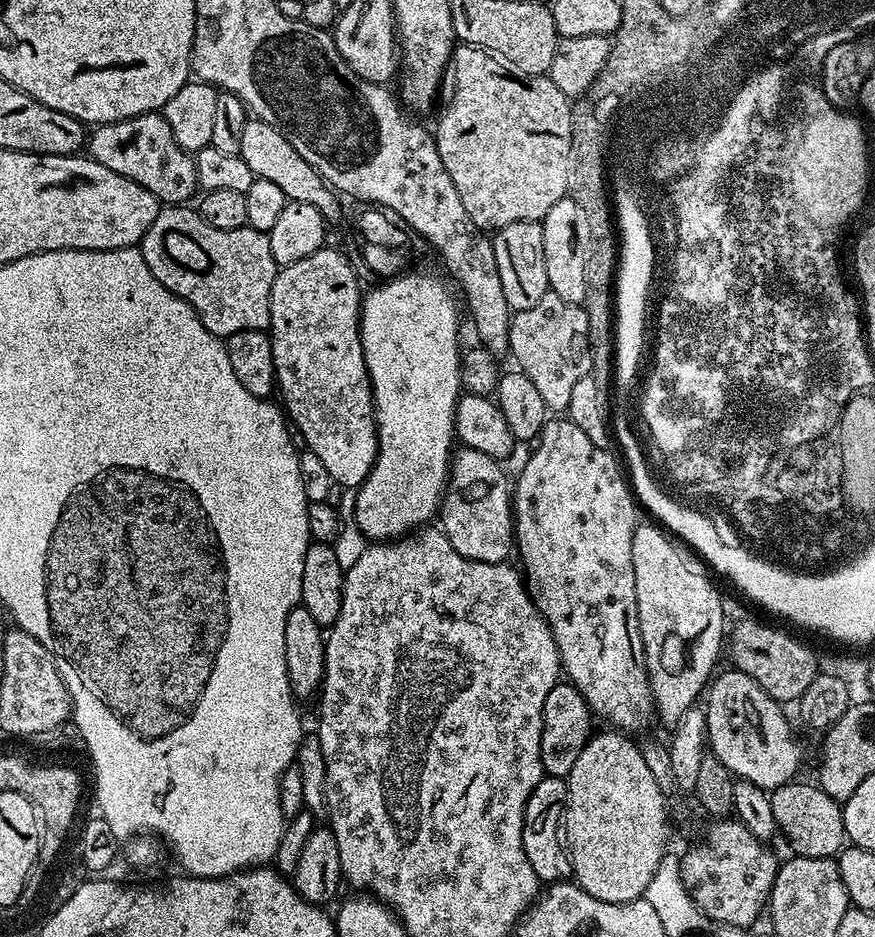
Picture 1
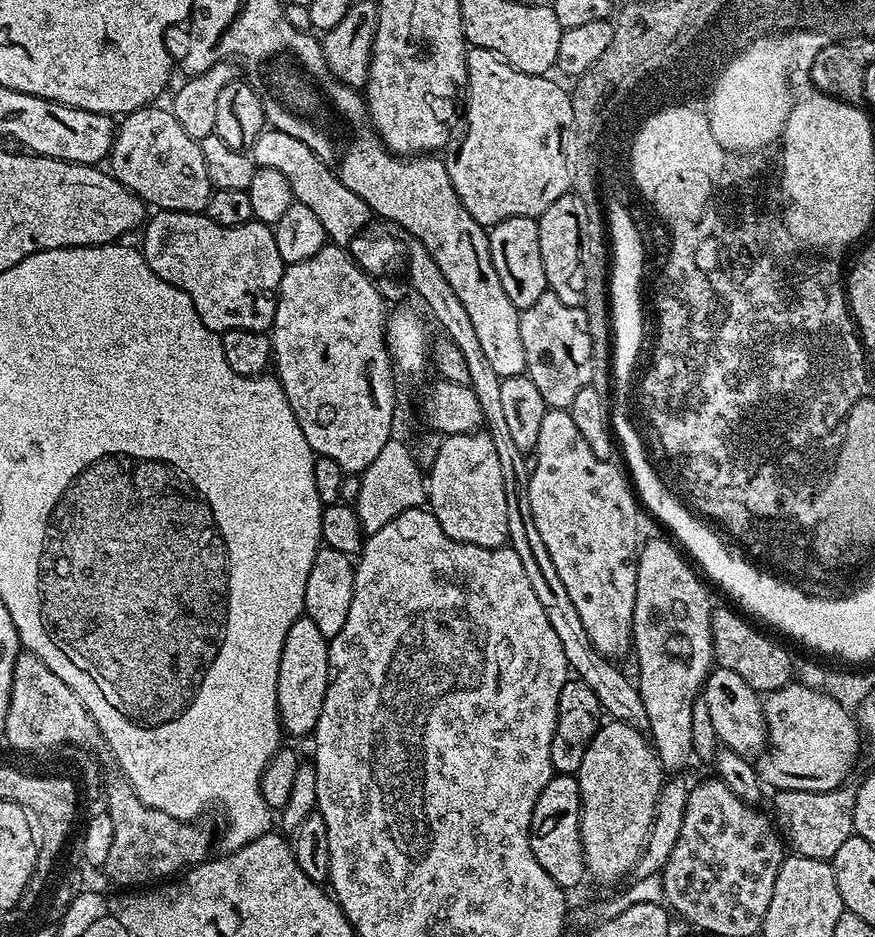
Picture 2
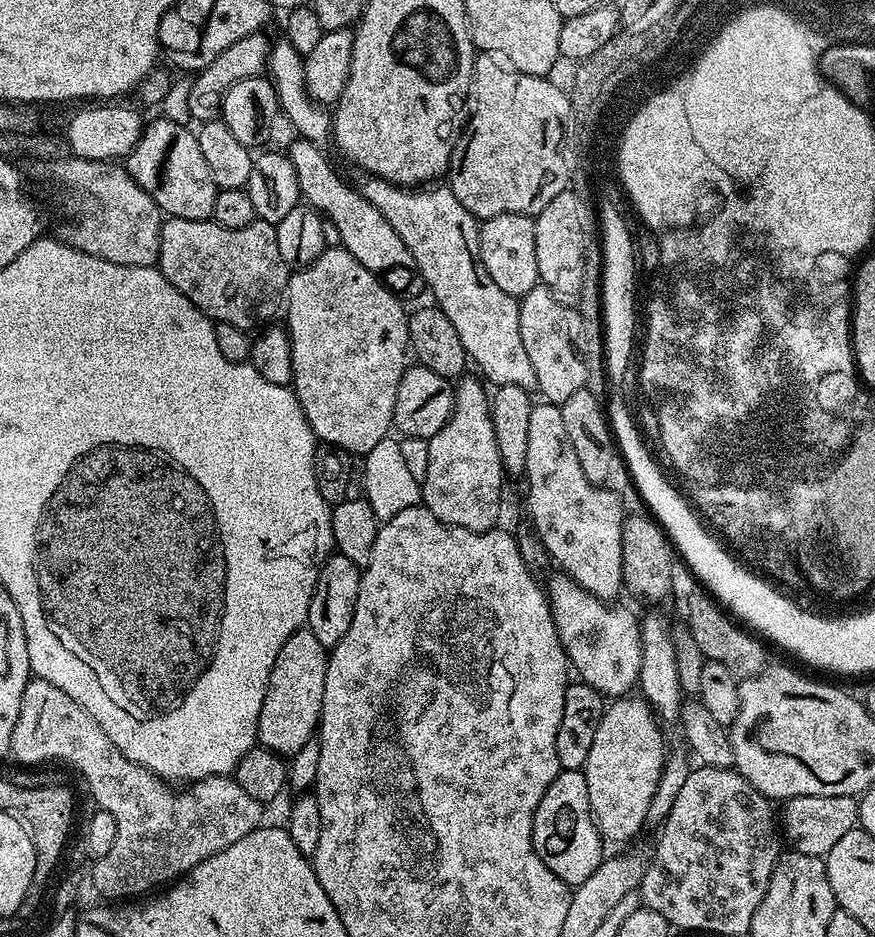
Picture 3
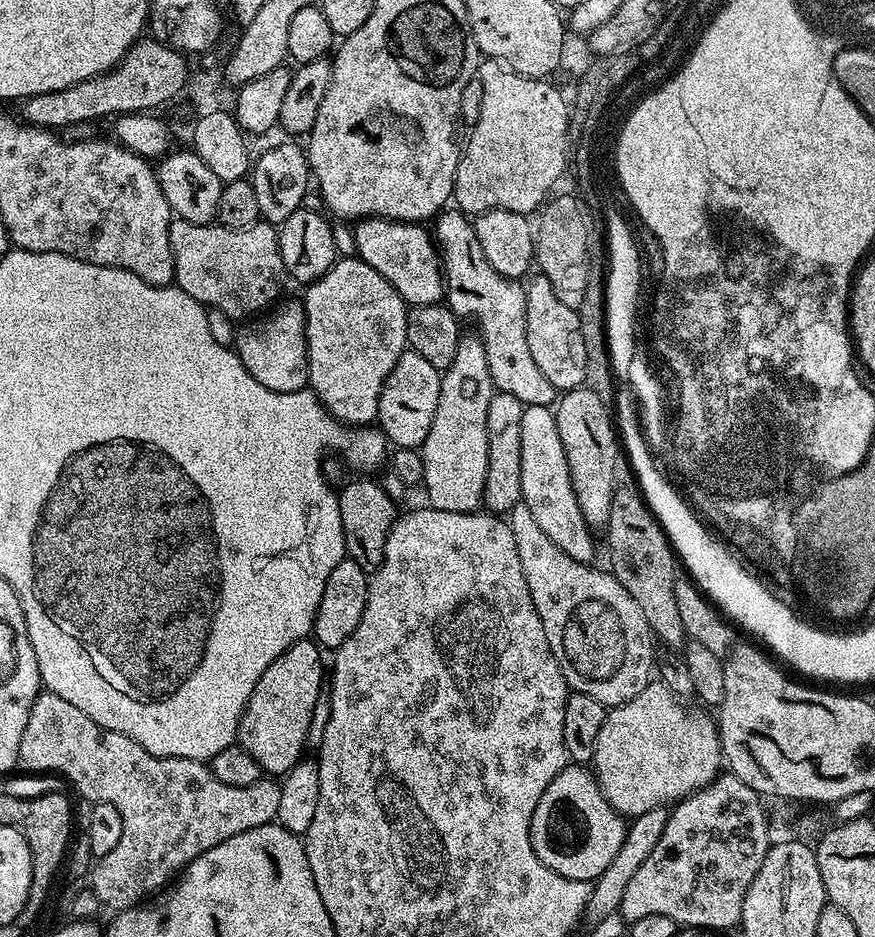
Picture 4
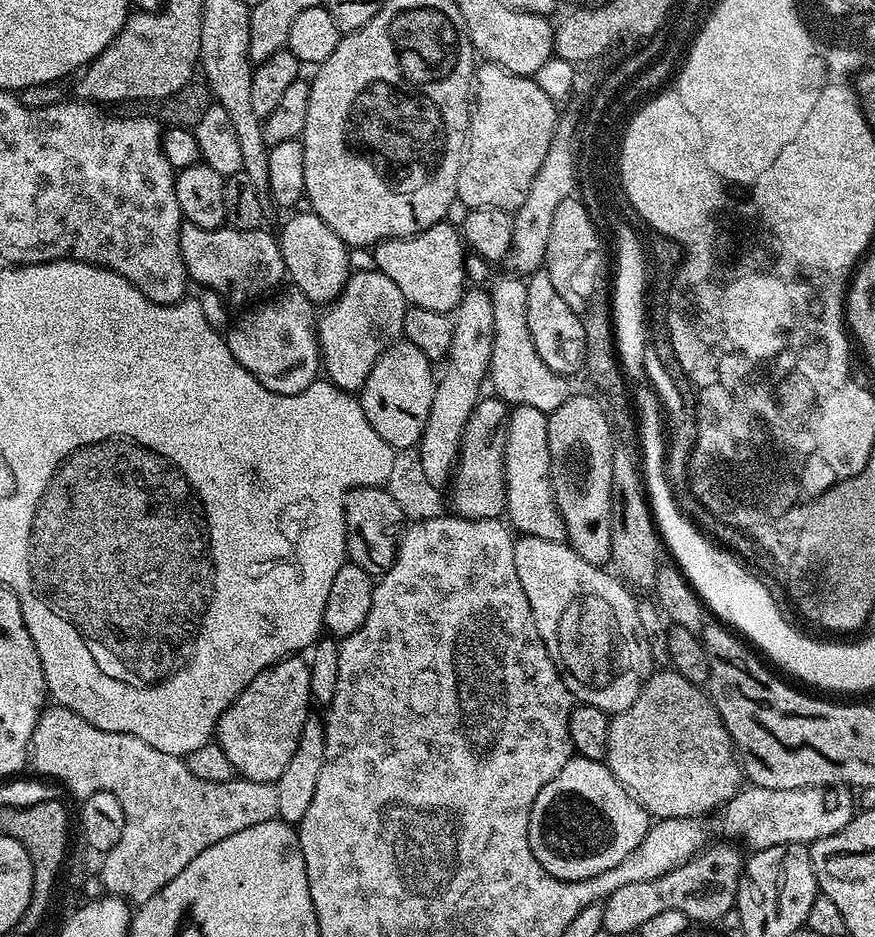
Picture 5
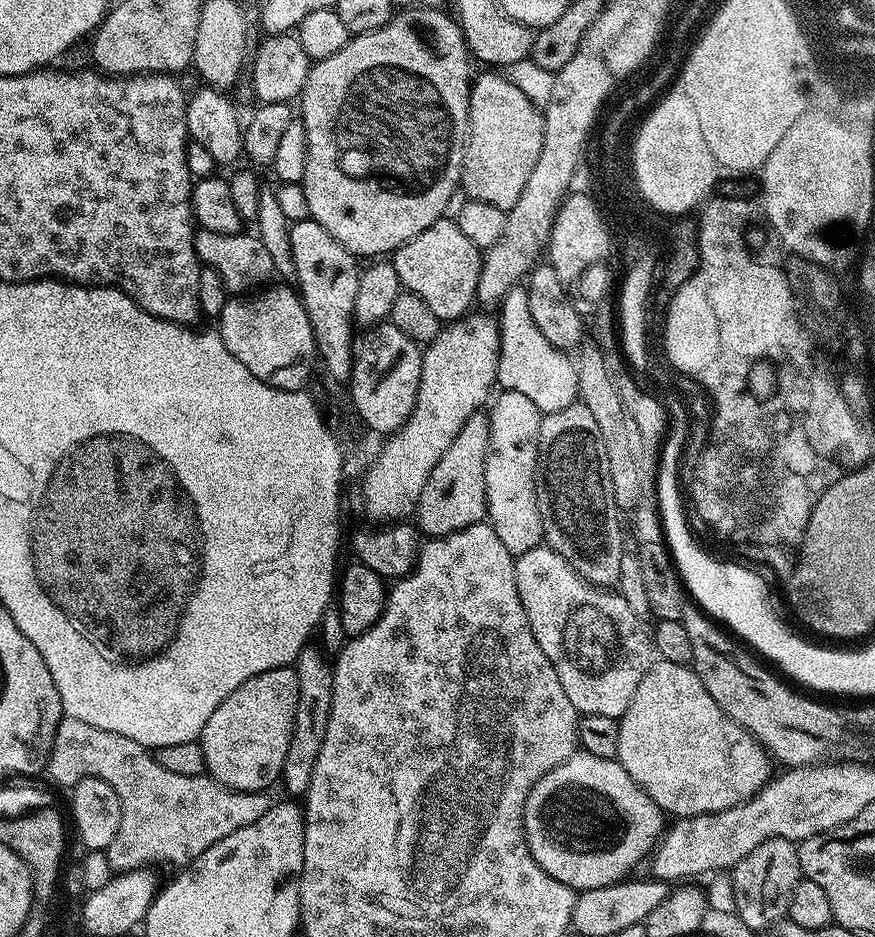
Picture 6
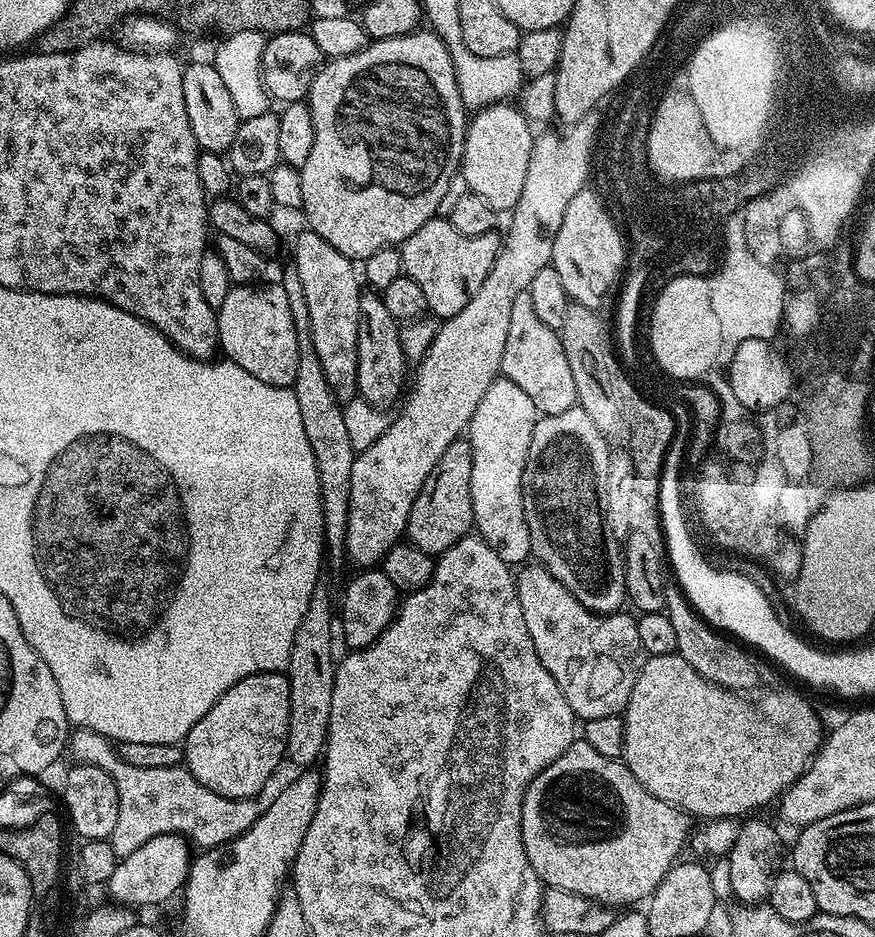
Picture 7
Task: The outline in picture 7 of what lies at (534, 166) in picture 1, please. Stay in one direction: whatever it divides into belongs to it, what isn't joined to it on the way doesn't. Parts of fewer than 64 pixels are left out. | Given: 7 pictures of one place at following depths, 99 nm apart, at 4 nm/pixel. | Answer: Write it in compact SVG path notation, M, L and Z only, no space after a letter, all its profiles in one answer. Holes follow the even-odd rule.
M512 102L491 104L467 121L462 175L466 178L468 191L478 194L478 198L483 198L497 214L511 213L518 198L522 198L522 186L526 186L526 170L532 153L532 129L533 125Z

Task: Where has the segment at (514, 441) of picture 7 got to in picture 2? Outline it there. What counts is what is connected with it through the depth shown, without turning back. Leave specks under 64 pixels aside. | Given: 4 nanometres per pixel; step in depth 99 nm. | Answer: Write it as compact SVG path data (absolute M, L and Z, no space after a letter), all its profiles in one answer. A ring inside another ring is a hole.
M563 408L547 409L538 429L535 456L529 475L534 525L590 642L601 655L616 658L629 651L632 642L636 557L642 543L637 493L611 459L598 458L586 446L571 411Z

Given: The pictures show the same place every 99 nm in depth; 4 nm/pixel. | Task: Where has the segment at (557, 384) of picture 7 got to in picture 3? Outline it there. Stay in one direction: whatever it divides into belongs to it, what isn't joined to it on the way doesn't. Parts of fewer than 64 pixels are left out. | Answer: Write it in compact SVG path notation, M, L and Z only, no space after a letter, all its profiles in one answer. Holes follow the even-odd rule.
M365 179L358 191L394 226L398 238L406 242L426 287L432 291L435 307L450 318L469 361L480 367L479 375L496 388L518 386L535 389L534 366L522 346L522 330L518 330L520 306L517 297L501 290L482 266L482 250L478 250L480 224L475 216L454 198L451 187L401 186L388 180Z

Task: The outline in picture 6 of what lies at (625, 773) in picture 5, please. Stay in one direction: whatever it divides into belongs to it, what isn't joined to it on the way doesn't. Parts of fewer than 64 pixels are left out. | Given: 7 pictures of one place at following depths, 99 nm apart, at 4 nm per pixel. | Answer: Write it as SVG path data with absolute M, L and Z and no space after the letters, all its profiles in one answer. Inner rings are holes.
M657 659L646 670L642 682L638 682L638 690L634 690L634 698L630 702L630 706L626 706L624 715L619 717L619 721L620 729L618 730L618 754L616 759L620 761L620 767L626 770L626 774L630 774L630 778L634 778L634 782L638 786L642 786L642 790L646 794L650 794L652 801L669 817L701 816L711 812L730 810L742 802L746 802L754 794L761 792L764 785L773 779L774 771L772 772L772 768L774 769L774 764L763 746L758 741L754 742L754 746L750 744L750 738L746 738L746 734L742 734L742 730L738 730L738 726L734 726L734 721L720 709L718 702L714 702L714 698L710 698L710 694L702 686L698 674L689 665L675 664L674 662Z

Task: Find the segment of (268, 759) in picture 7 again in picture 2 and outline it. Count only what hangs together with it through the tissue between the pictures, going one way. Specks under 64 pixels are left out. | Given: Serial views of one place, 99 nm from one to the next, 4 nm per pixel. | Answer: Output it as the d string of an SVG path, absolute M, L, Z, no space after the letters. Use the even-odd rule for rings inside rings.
M306 615L300 616L294 622L294 626L290 626L290 634L286 634L286 642L282 646L282 662L278 662L278 714L280 715L280 727L285 733L288 732L292 736L304 736L315 733L316 723L322 714L322 702L326 698L326 690L328 689L328 645L329 637L322 634L322 630L318 630L318 626L314 626L314 622L310 622L310 618Z

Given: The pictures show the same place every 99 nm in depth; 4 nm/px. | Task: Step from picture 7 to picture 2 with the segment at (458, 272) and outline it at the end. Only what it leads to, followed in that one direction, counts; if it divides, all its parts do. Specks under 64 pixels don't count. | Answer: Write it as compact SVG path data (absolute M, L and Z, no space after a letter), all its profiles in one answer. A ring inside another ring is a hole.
M269 127L252 143L250 149L253 164L257 168L279 170L286 174L286 182L290 182L293 201L306 206L322 222L325 237L331 243L348 246L352 239L363 233L369 226L370 210L354 190L342 186L342 182L332 173L330 166L322 162L310 150L310 146L298 142L298 138L290 138L290 134L282 134L277 128Z

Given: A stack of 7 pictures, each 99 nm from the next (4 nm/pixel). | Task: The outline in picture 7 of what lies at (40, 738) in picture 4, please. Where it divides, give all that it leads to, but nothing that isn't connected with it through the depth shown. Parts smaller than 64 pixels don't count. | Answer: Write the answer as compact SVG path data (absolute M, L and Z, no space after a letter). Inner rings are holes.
M75 729L66 745L66 752L67 755L73 756L76 764L98 766L98 770L106 770L106 774L110 774L118 790L118 826L114 826L110 843L117 857L120 858L134 854L138 846L150 842L150 838L158 838L158 834L179 834L200 850L217 848L219 844L225 844L227 840L235 840L243 832L250 830L250 826L254 826L262 811L259 799L231 800L222 794L214 794L214 790L206 790L206 786L202 786L198 778L188 773L187 767L146 770L142 766L130 766L130 762L126 762L120 756L119 747L94 730Z

